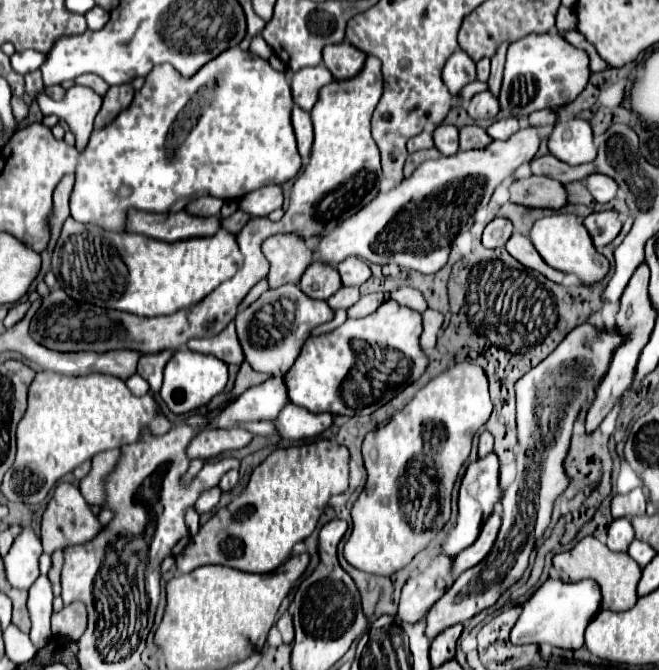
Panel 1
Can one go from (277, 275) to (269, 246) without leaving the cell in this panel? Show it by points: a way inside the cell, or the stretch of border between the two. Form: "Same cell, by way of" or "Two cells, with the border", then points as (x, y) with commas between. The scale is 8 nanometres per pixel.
Same cell, by way of (281, 257)

